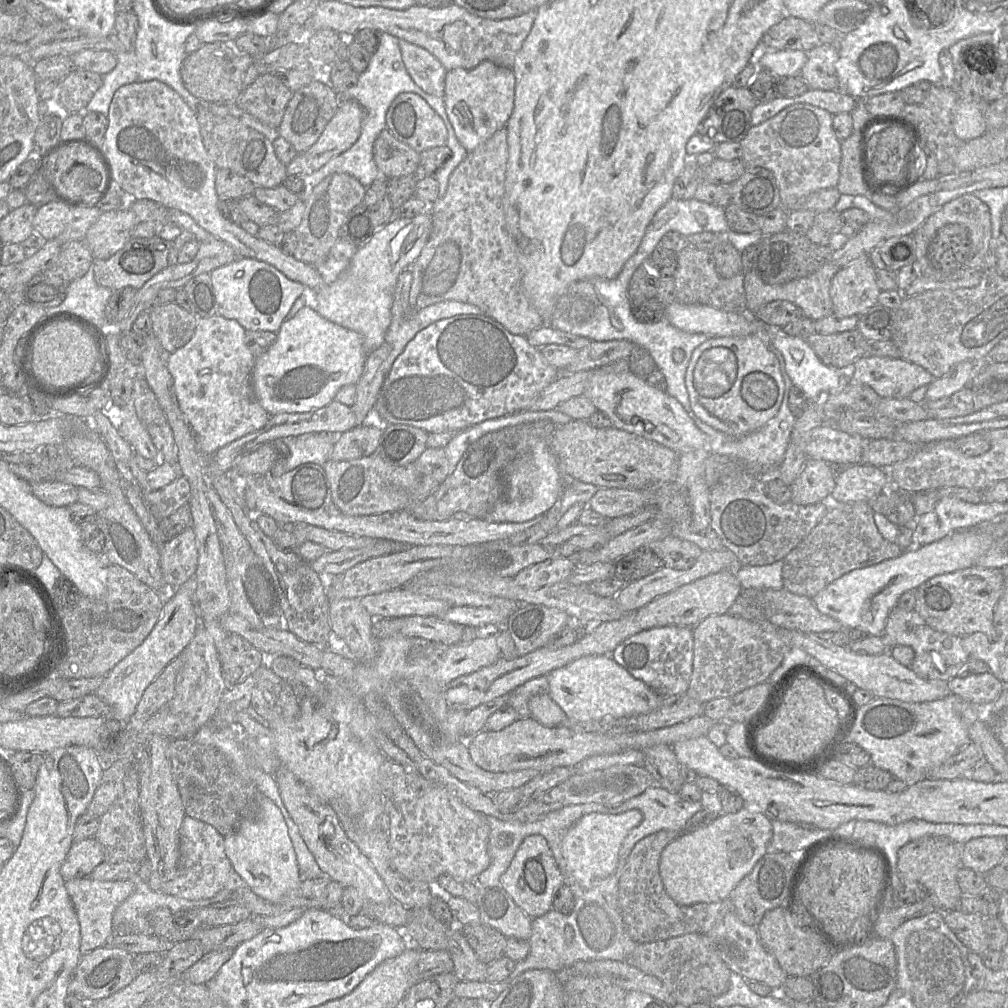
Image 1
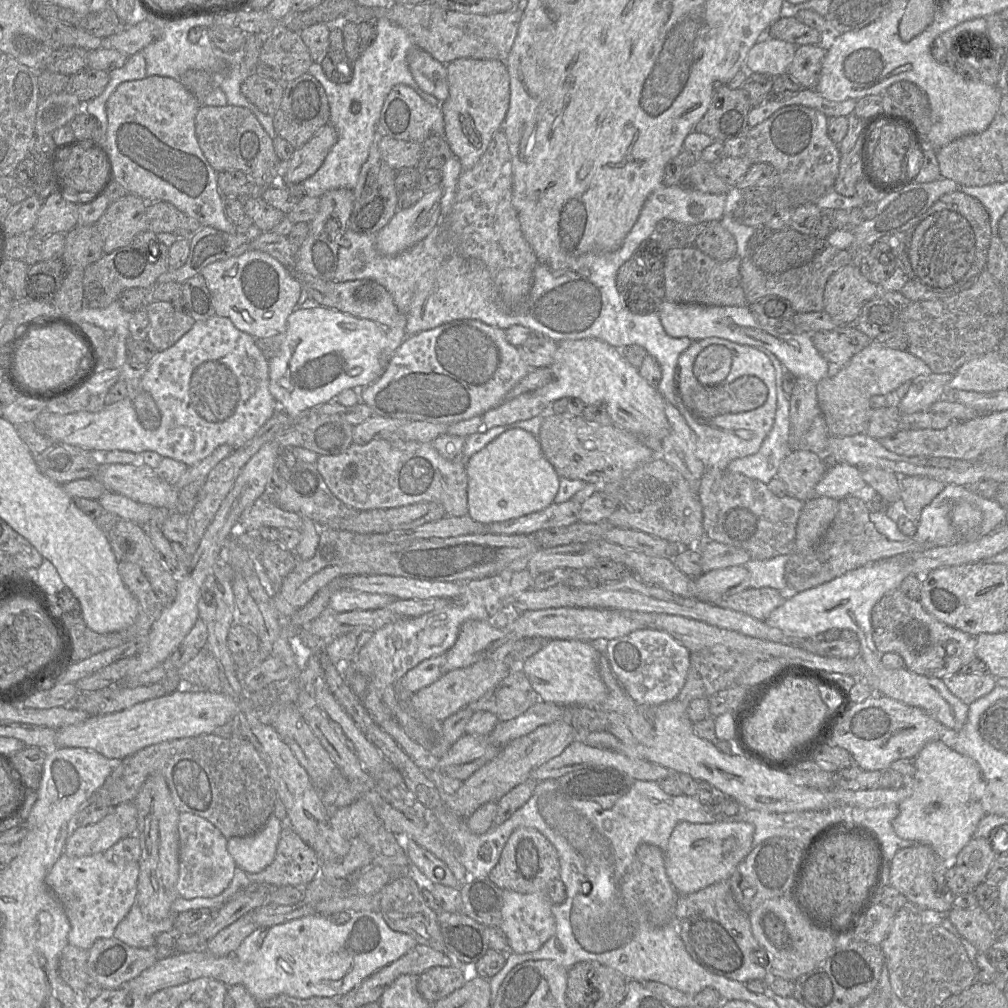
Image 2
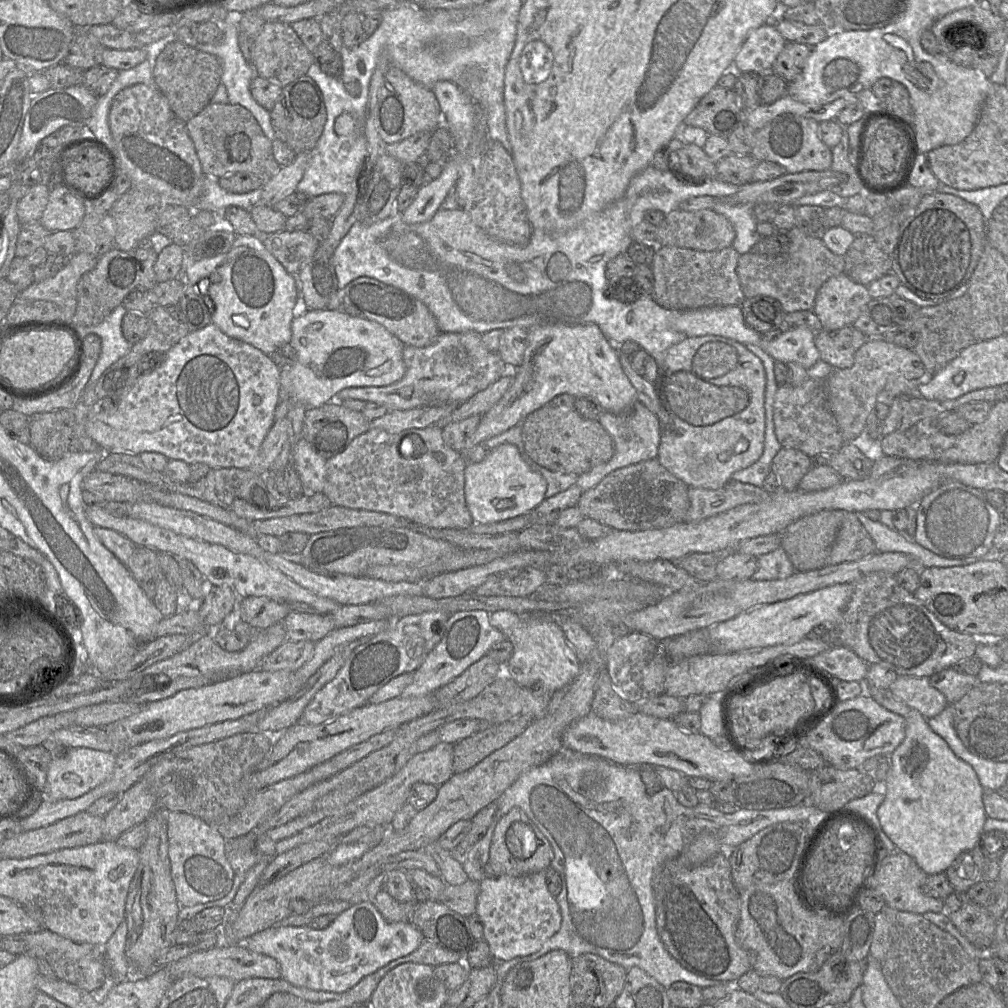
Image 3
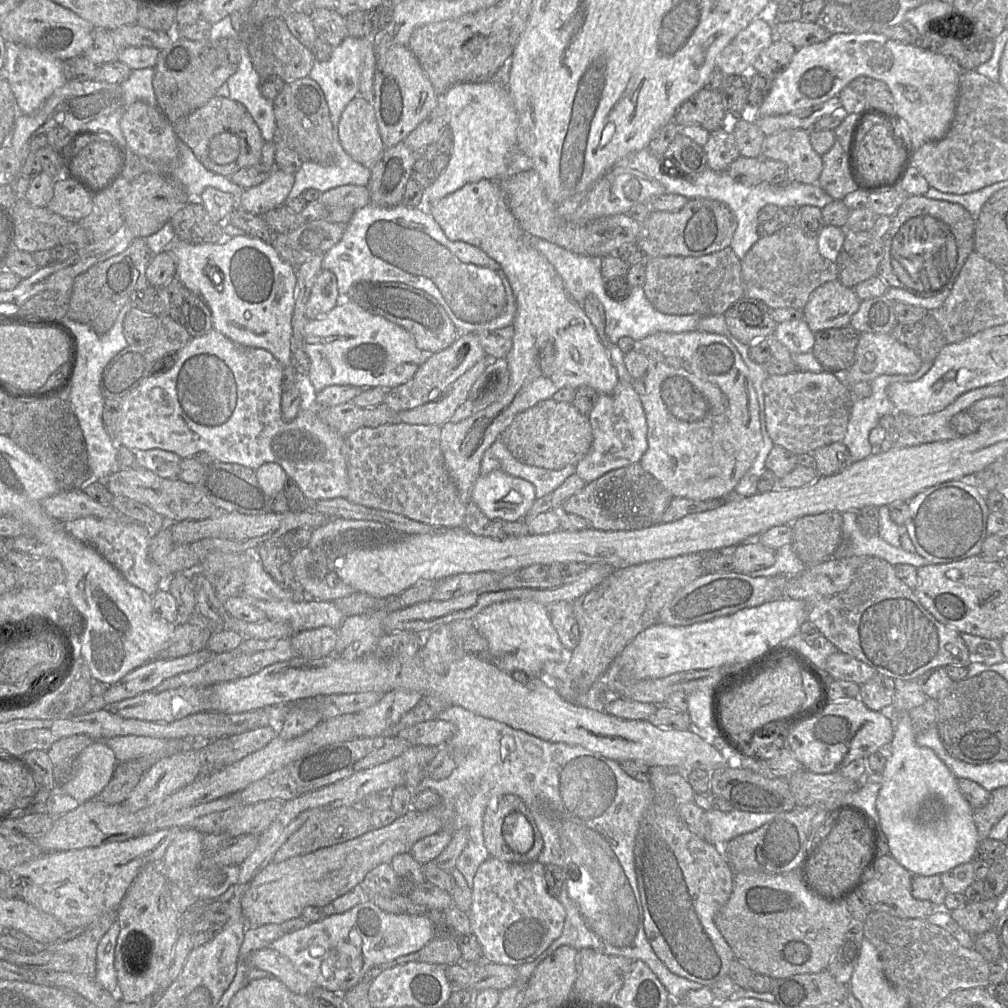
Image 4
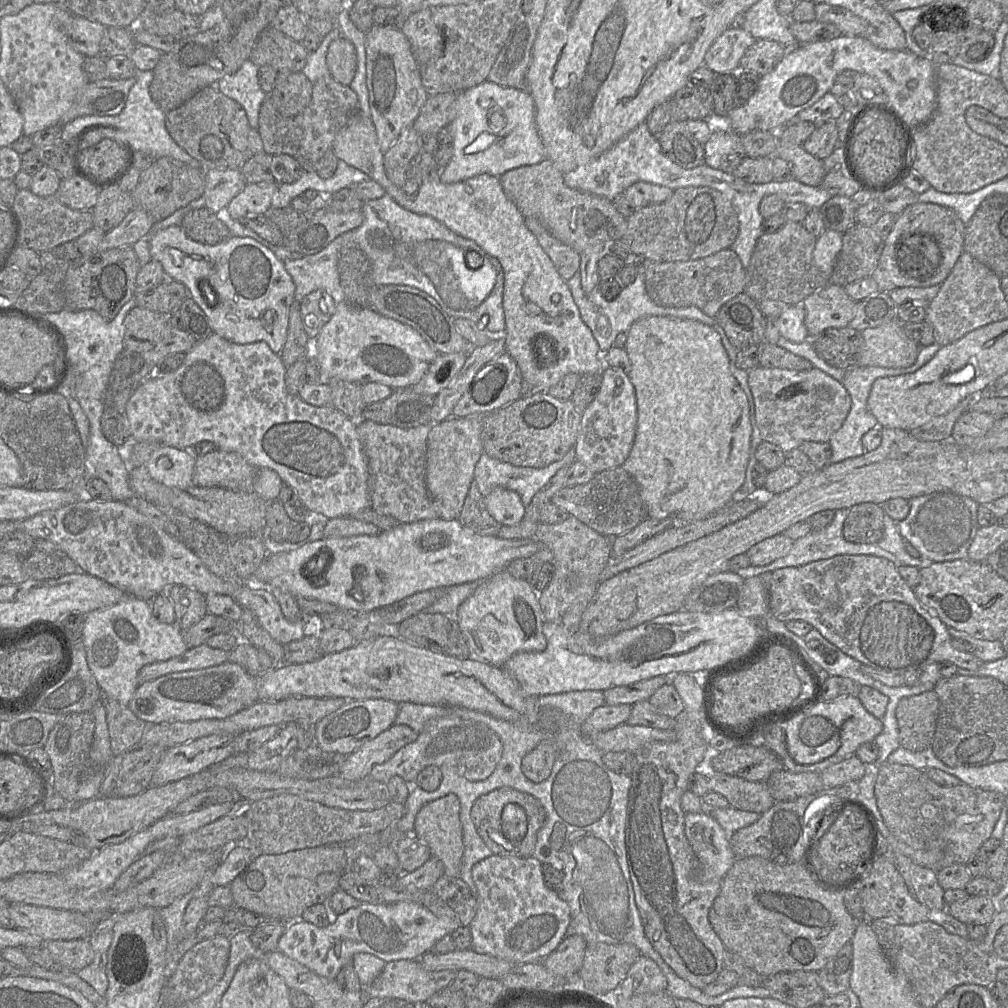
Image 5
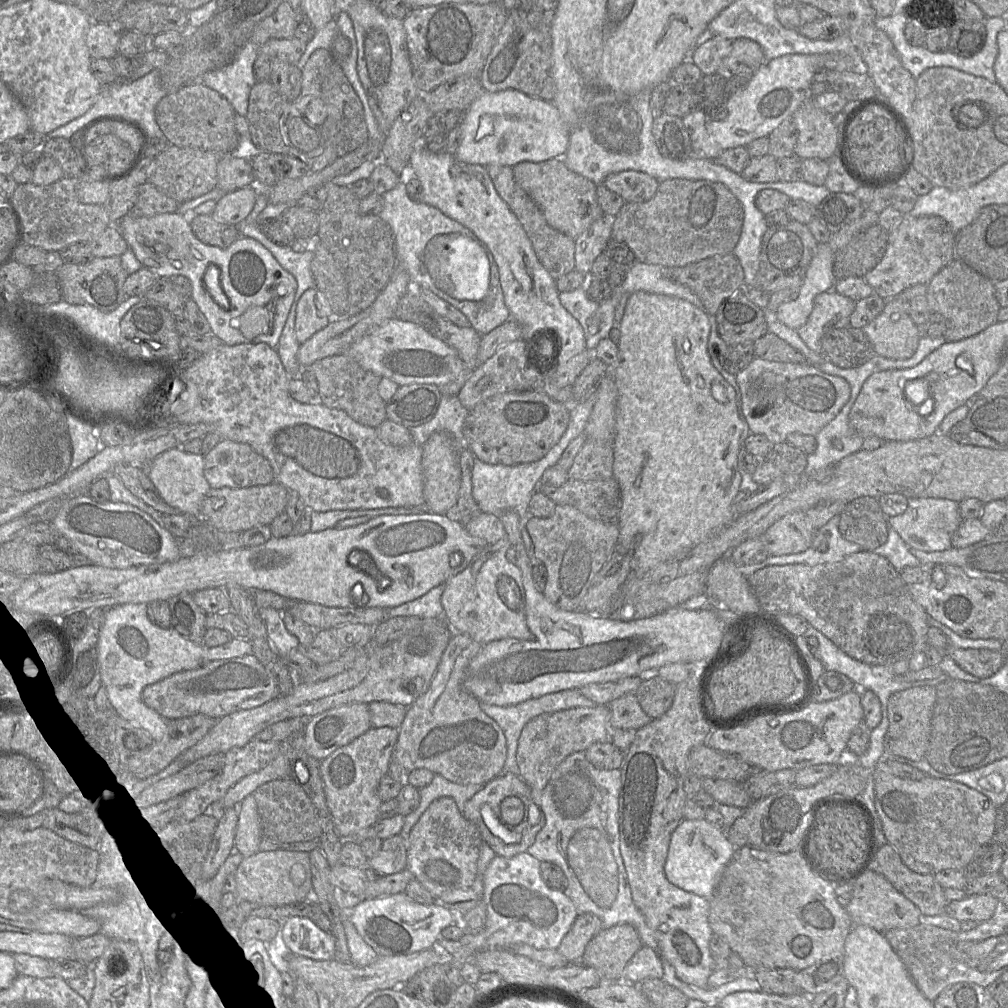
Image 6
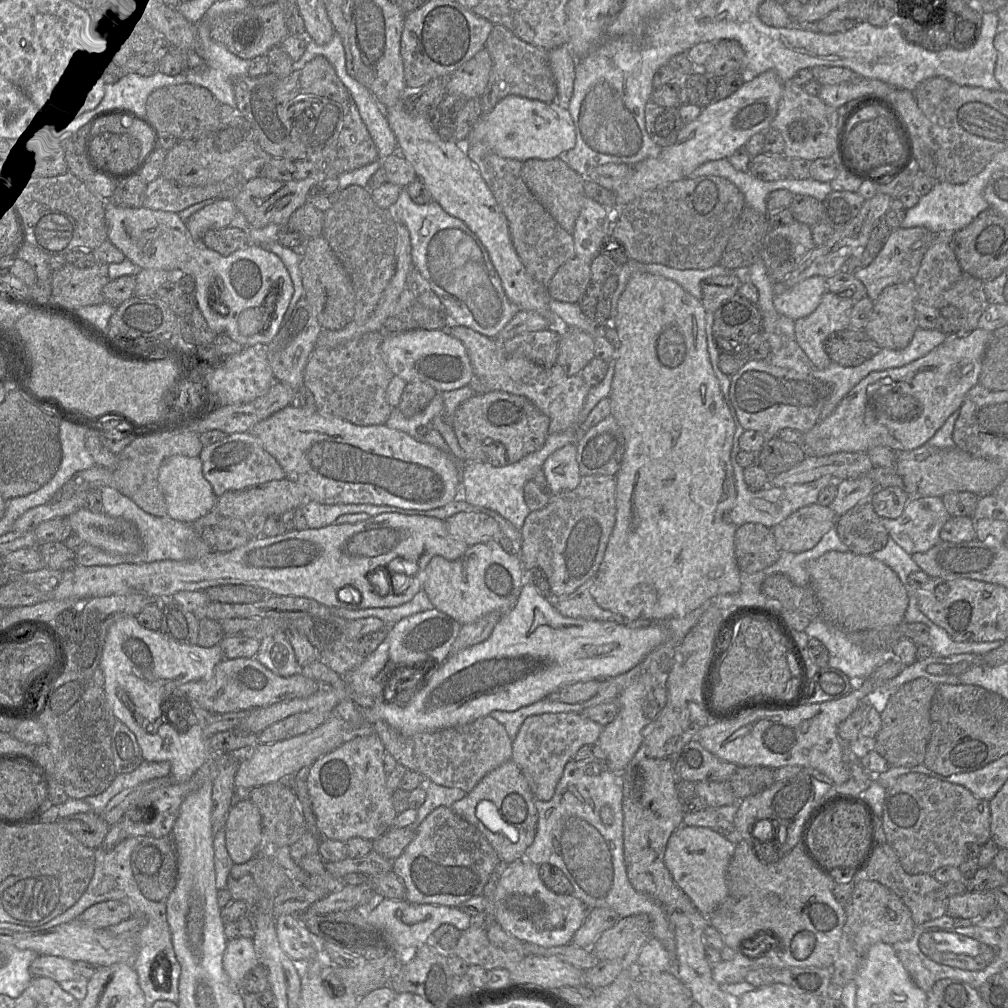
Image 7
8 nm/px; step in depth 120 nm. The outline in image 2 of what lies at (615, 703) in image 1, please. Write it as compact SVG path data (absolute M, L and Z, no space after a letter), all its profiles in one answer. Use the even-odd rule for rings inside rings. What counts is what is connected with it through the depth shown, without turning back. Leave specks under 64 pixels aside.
M550 639L535 654L516 664L539 695L540 701L563 706L599 707L607 689L599 674L602 653L594 644L577 640Z

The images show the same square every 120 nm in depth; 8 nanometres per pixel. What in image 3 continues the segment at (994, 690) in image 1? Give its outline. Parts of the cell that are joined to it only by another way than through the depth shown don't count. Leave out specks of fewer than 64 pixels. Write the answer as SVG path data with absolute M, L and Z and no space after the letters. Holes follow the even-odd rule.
M946 668L929 677L931 686L940 691L949 705L959 701L980 683L977 676L957 673L954 668Z

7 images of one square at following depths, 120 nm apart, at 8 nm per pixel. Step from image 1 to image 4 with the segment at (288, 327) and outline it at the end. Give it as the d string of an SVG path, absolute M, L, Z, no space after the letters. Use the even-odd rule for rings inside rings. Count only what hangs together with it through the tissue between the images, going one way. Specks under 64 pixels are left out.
M340 297L340 302L326 315L307 320L303 330L302 348L310 358L308 381L316 392L331 385L392 389L409 381L427 356L417 347L408 331L382 316L370 313L346 297Z

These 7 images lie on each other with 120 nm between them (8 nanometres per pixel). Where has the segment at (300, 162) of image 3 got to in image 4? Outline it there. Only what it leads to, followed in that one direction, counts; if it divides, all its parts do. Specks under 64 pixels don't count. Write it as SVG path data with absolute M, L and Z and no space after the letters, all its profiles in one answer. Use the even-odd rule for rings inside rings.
M276 168L264 182L244 189L237 206L254 215L263 216L269 210L285 204L294 180L295 174Z

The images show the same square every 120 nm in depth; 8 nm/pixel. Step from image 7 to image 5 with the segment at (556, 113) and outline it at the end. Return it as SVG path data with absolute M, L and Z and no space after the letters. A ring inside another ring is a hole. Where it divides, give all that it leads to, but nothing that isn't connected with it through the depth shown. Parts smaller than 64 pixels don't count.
M489 80L457 94L454 124L453 157L439 179L456 183L480 174L500 177L506 171L541 162L545 150L535 122L535 103L522 89L504 87Z

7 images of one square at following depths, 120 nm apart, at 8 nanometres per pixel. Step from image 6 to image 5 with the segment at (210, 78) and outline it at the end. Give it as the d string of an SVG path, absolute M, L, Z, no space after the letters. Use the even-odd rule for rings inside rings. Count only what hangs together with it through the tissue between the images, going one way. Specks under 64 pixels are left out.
M247 59L235 73L218 81L219 91L244 108L253 129L258 128L259 110L268 96L259 85L258 68L250 59Z

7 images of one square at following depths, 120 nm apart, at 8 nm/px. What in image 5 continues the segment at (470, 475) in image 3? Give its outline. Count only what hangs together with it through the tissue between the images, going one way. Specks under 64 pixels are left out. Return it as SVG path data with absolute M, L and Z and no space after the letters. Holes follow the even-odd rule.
M496 488L484 498L490 515L502 526L520 523L526 512L518 493L505 488Z

